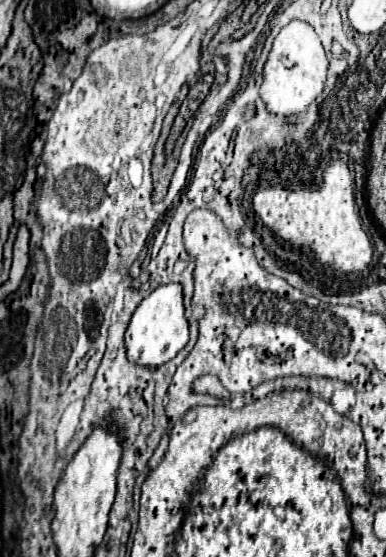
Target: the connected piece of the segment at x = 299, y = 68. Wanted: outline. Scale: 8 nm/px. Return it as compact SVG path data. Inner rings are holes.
M301 20L289 22L273 40L273 48L269 50L269 58L263 66L263 84L259 88L259 96L263 98L265 108L271 114L281 114L285 118L297 120L307 110L307 106L313 104L315 98L323 92L327 68L329 60L313 26Z

